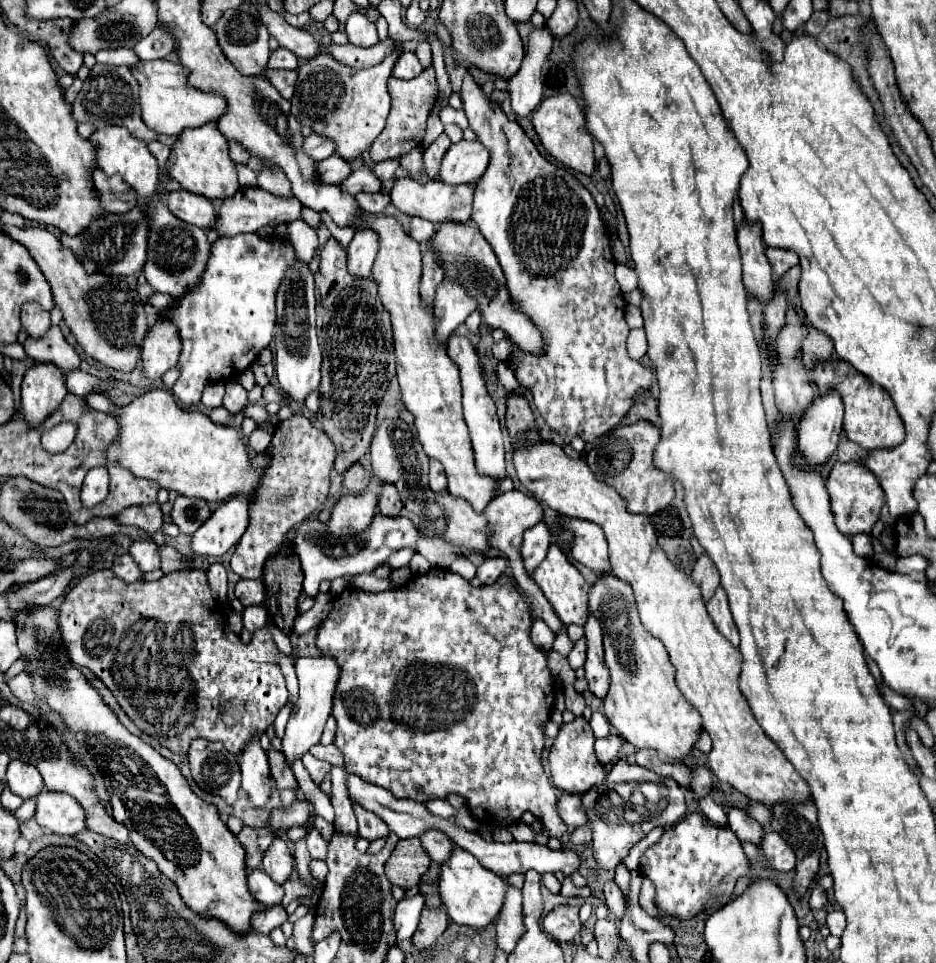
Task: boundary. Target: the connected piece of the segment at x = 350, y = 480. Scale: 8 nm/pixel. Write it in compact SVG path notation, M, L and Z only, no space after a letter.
M359 463L351 465L343 473L343 489L347 489L349 493L363 493L367 483L369 483L369 473Z

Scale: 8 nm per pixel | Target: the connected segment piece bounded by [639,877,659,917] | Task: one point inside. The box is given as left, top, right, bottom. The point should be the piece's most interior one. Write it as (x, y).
(647, 892)

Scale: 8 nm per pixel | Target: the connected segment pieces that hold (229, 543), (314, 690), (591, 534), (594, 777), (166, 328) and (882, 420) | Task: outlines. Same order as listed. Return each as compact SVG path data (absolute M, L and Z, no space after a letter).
M233 497L221 503L219 509L193 533L191 553L197 557L221 557L239 543L249 523L247 501Z
M315 657L315 659L297 659L295 661L295 673L299 679L299 699L297 705L287 721L285 735L281 739L283 749L281 753L285 755L287 765L291 767L297 759L301 759L313 745L319 743L323 727L327 717L331 715L331 701L335 693L335 683L339 677L339 667L335 659L331 657Z
M563 515L561 527L565 531L571 531L573 535L571 555L577 563L587 565L597 575L611 573L609 555L607 555L607 539L603 535L603 529L597 523Z
M575 717L571 723L561 725L559 735L555 737L555 741L549 749L549 771L551 771L553 785L557 785L559 789L563 789L567 793L581 795L581 793L589 791L593 785L603 783L603 779L607 777L607 769L595 759L593 743L595 743L595 735L585 717Z
M155 323L155 327L145 335L141 349L143 377L149 381L159 381L179 359L179 335L171 323Z
M843 359L821 361L813 371L813 381L819 385L821 393L827 391L829 387L839 391L839 395L845 403L845 433L861 449L867 449L867 451L893 449L903 443L905 425L893 405L893 399L883 391L883 387L871 383L863 373L855 371L851 367L851 363L847 363Z

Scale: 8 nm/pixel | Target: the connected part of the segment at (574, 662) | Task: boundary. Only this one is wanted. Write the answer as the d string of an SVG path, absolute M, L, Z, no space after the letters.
M579 639L579 641L575 643L575 647L573 647L573 651L569 653L567 661L569 661L569 665L571 665L573 671L577 671L577 669L581 669L581 667L585 665L585 643L583 643L583 639Z

